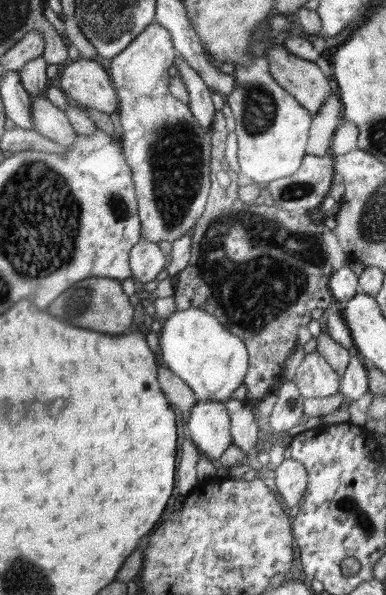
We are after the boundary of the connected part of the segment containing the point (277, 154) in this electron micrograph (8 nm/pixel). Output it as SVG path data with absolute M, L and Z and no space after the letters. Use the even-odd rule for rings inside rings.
M260 53L252 65L236 67L235 86L224 96L235 117L240 174L250 177L259 186L288 177L301 166L307 154L306 144L313 120L313 115L280 87L268 71L268 60Z

